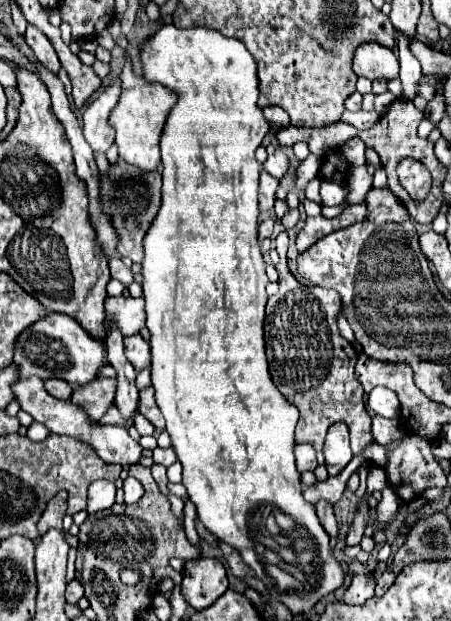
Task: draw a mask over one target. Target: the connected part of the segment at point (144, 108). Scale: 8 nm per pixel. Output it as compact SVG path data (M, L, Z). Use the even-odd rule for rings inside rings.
M126 55L124 58L121 96L119 96L117 106L113 108L113 114L109 116L109 124L117 132L115 144L119 148L119 156L127 164L139 168L141 172L155 172L159 166L159 136L161 136L161 130L163 130L169 110L177 102L177 94L161 84L149 84L143 78L135 76L130 58Z

